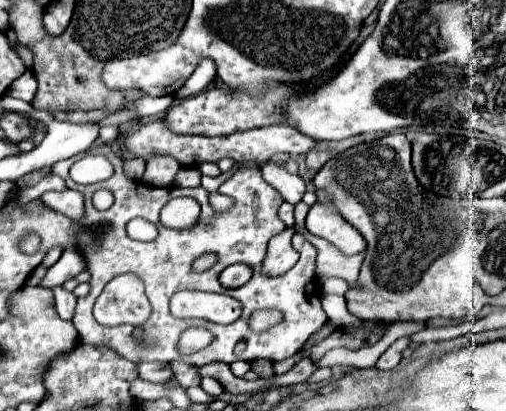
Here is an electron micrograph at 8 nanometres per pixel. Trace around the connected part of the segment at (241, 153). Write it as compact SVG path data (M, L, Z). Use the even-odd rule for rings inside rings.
M156 119L152 123L146 123L138 131L134 131L132 135L124 137L126 151L132 157L148 159L152 153L164 153L164 155L176 157L182 167L198 167L204 161L214 161L216 163L222 157L232 157L234 161L266 163L276 153L306 155L308 151L312 151L316 147L316 143L318 143L316 139L304 137L304 133L298 133L298 129L294 129L292 125L286 125L286 123L268 125L268 127L250 129L250 131L232 133L232 135L222 135L222 137L202 137L202 135L176 135L176 133L170 133L170 129L166 129L164 119Z

